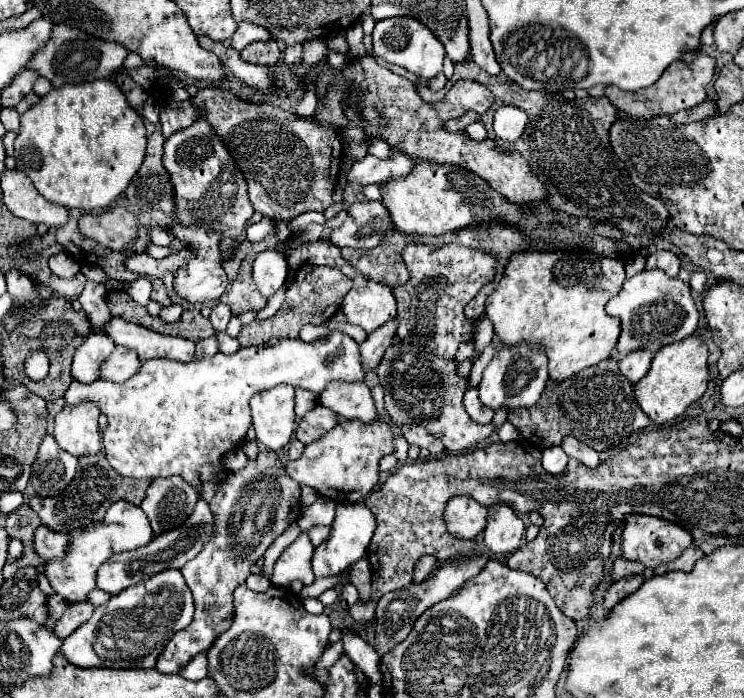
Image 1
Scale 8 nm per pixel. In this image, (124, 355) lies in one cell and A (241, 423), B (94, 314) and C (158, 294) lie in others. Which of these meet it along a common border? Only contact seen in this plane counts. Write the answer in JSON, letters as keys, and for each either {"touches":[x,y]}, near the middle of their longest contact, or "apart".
{"A":{"touches":[125,380]},"B":"apart","C":"apart"}

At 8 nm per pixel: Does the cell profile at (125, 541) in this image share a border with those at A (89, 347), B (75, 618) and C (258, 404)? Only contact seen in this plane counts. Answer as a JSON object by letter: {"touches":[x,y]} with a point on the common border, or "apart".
{"A":"apart","B":{"touches":[78,603]},"C":"apart"}

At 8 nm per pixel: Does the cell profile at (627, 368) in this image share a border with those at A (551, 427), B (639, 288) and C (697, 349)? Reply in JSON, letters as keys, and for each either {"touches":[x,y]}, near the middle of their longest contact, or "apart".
{"A":{"touches":[622,373]},"B":{"touches":[637,351]},"C":{"touches":[648,370]}}

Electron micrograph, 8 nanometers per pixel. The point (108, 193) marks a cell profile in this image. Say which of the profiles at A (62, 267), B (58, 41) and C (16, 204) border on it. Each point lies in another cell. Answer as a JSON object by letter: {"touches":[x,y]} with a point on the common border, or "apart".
{"A":"apart","B":{"touches":[83,82]},"C":{"touches":[39,192]}}

